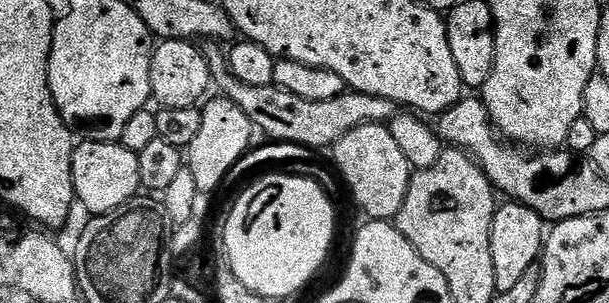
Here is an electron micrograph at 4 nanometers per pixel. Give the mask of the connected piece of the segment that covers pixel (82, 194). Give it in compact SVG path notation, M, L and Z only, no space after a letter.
M80 140L71 160L75 196L80 206L88 209L88 214L98 215L119 209L132 200L135 192L140 192L139 154L129 151L122 143L114 141Z

